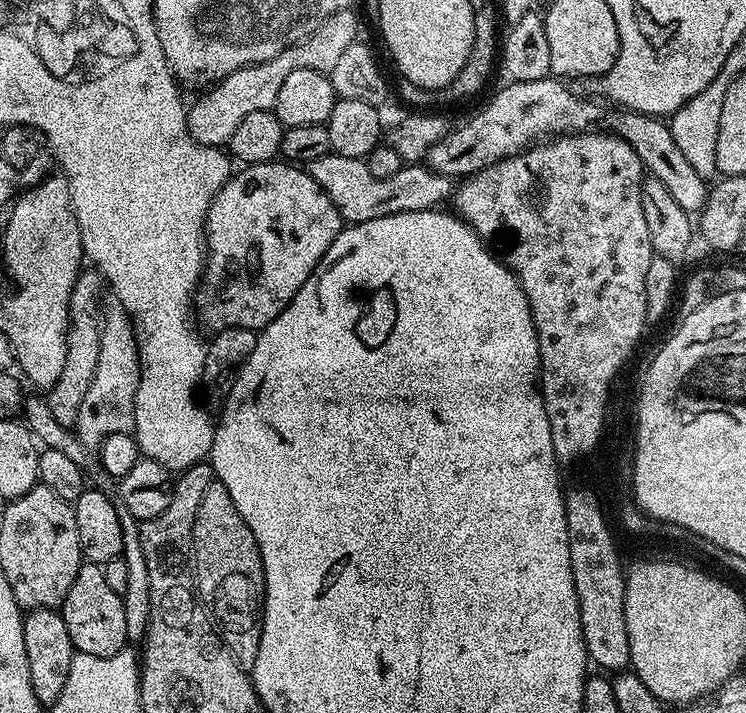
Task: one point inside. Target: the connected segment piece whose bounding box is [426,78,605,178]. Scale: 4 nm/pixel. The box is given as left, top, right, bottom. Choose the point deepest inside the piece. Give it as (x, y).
(523, 113)

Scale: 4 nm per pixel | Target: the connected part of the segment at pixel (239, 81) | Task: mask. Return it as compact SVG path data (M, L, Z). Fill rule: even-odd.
M344 9L336 11L330 18L315 29L302 43L288 47L281 54L268 59L264 63L243 67L235 71L214 87L207 89L193 105L188 108L187 128L191 137L200 145L221 147L233 136L235 127L246 118L247 114L254 114L257 110L271 111L276 104L278 92L286 80L287 74L298 69L316 69L330 74L339 56L346 48L357 41L358 20L355 11Z

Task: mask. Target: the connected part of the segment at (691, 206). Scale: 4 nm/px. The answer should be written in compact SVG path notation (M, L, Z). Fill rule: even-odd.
M612 111L616 112L610 113L605 118L603 125L610 132L621 136L626 142L630 142L630 146L636 151L638 158L650 173L651 179L661 180L666 186L666 190L670 190L674 202L678 202L678 206L682 206L682 210L686 210L690 214L699 213L708 202L709 185L706 183L705 177L699 176L690 167L690 161L682 155L682 150L678 150L678 142L674 142L671 127L663 119L643 116L640 112Z

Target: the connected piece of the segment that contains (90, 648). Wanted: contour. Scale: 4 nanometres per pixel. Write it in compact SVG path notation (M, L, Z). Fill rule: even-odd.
M81 563L78 578L74 578L74 586L70 586L70 594L66 594L62 609L66 630L76 651L94 654L94 658L110 658L126 647L129 641L123 602L121 593L110 590L101 565Z

